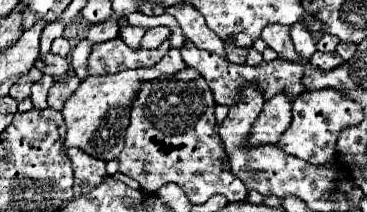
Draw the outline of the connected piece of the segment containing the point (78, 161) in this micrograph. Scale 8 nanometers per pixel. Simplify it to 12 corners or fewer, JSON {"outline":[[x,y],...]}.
{"outline":[[69,148],[75,196],[107,180],[103,160]]}

